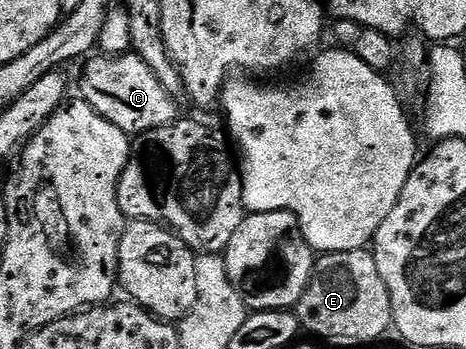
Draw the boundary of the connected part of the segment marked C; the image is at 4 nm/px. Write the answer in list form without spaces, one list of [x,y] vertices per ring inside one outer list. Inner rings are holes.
[[[127,52],[97,57],[91,57],[82,70],[81,97],[96,108],[104,120],[116,124],[116,128],[131,136],[142,136],[147,130],[164,128],[176,121],[179,103],[166,91],[164,84],[156,80],[156,72],[144,64],[139,54]]]

